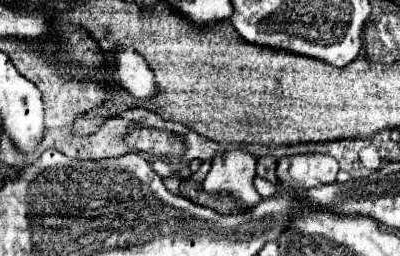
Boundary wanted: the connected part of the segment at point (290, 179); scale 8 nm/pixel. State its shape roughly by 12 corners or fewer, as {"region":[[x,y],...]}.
{"region":[[324,153],[278,161],[284,189],[334,183],[338,163]]}

